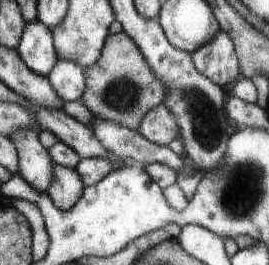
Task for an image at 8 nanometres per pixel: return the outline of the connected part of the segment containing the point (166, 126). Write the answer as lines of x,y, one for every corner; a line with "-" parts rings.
161,105
146,114
138,132
155,144
168,145
174,138
179,138
179,125
172,111

